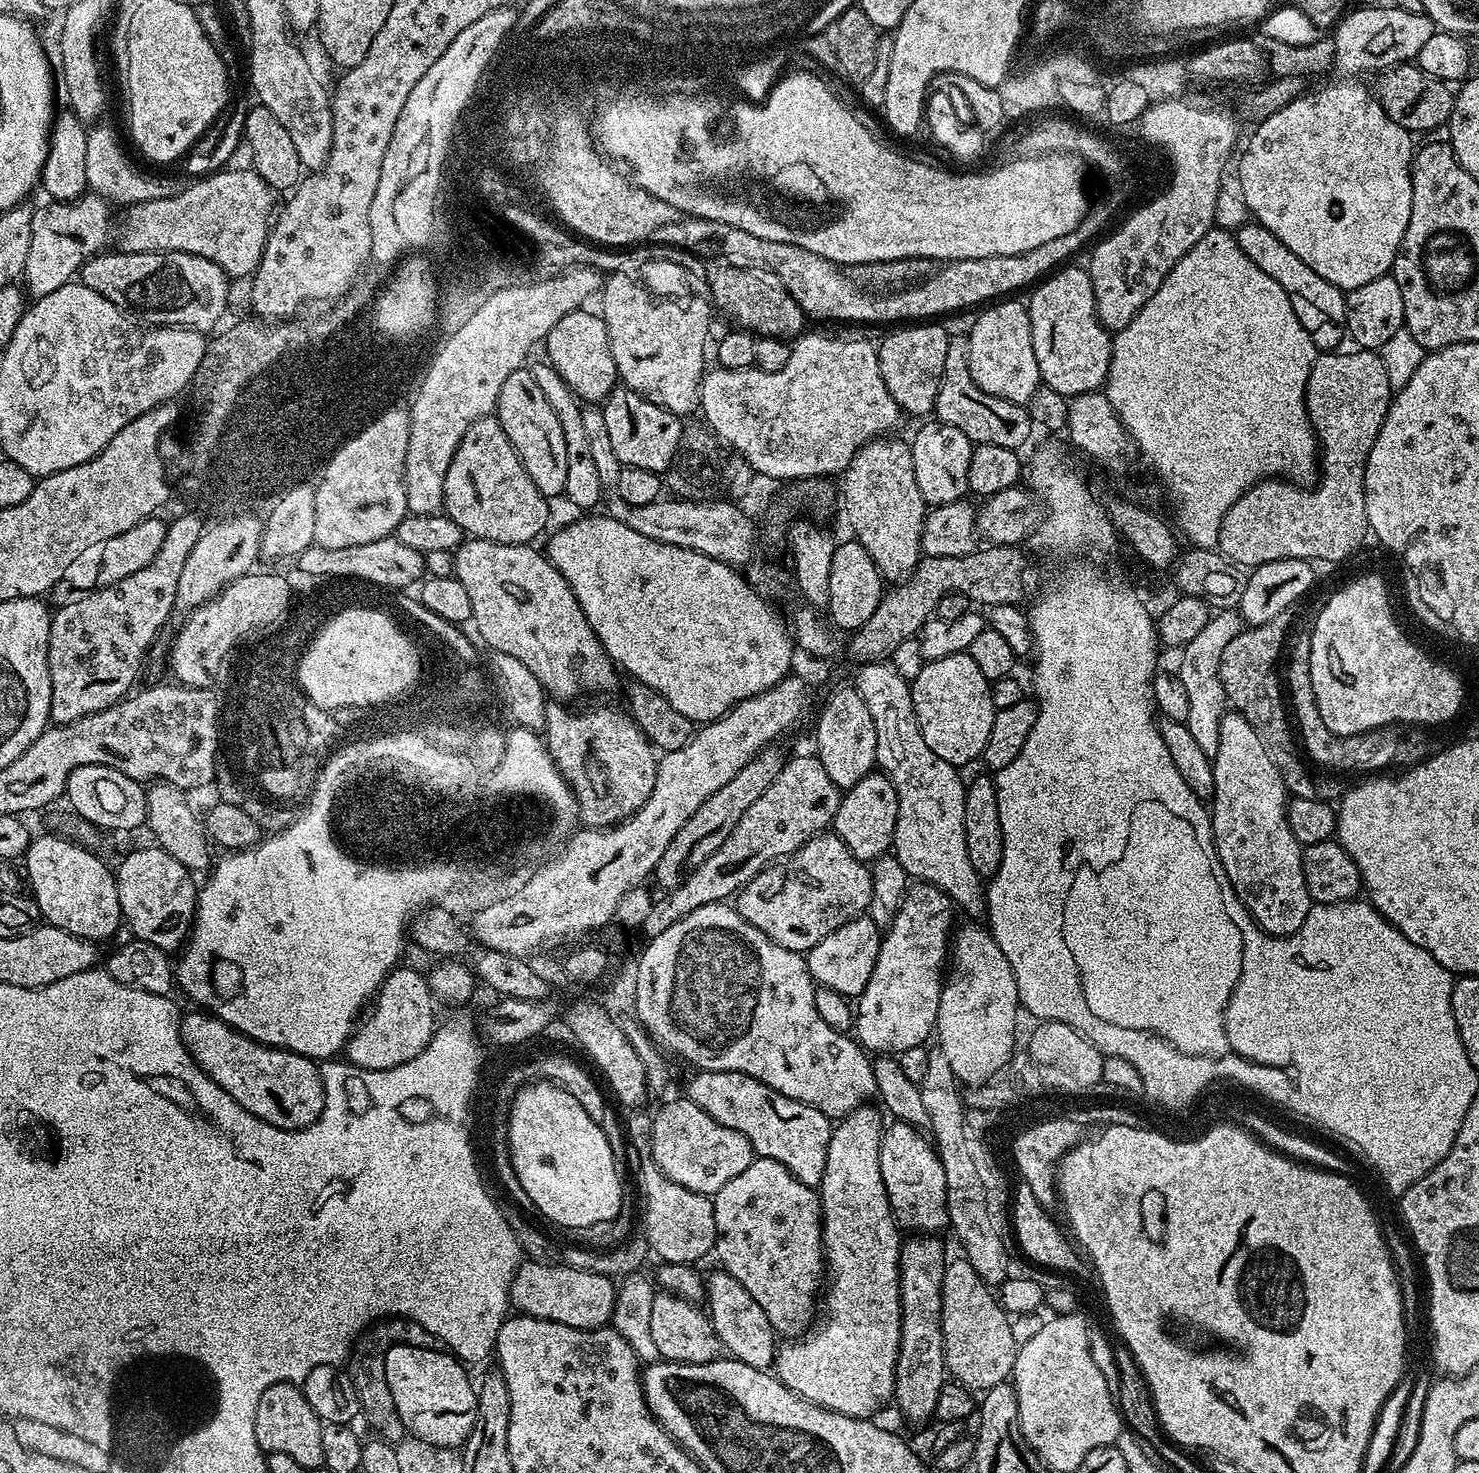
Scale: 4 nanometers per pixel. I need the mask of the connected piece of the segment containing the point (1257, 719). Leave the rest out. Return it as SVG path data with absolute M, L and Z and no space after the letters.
M1286 611L1278 614L1278 618L1270 618L1270 622L1245 627L1243 632L1238 633L1230 641L1230 646L1222 650L1220 680L1225 688L1227 703L1235 711L1241 712L1246 722L1250 722L1250 726L1254 726L1254 730L1262 738L1266 754L1270 754L1274 766L1278 766L1278 774L1282 774L1285 789L1292 796L1315 800L1318 796L1316 784L1308 777L1309 765L1294 739L1286 696L1282 691L1282 676L1281 673L1280 676L1276 673L1276 663L1279 660L1281 663L1282 653L1293 627L1292 615L1291 611Z

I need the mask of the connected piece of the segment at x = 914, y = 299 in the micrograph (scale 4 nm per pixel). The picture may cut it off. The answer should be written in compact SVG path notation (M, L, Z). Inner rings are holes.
M697 216L674 218L670 223L658 226L658 230L652 232L651 239L657 240L657 245L682 248L699 258L717 256L734 266L773 271L790 292L790 297L798 302L805 315L813 321L841 320L844 324L887 326L896 326L901 322L928 322L933 318L963 313L963 308L972 308L975 304L984 306L1020 294L1023 288L1031 289L1065 262L1071 261L1068 259L1089 243L1086 226L1082 226L1082 230L1075 229L1066 234L1066 238L1056 238L1056 242L1045 242L1034 250L1026 250L1026 254L954 260L937 267L940 269L933 276L917 284L909 283L899 290L867 292L859 288L850 277L843 276L839 265L831 264L826 258L802 246L794 246L790 242L770 242L770 238L746 234L746 230L738 230L738 226L726 226L717 220L699 220Z

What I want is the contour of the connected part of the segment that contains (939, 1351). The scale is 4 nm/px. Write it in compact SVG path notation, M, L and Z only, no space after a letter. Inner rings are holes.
M916 1234L908 1239L900 1245L900 1354L894 1404L910 1423L924 1424L935 1417L938 1394L946 1383L940 1293L946 1255L935 1235Z

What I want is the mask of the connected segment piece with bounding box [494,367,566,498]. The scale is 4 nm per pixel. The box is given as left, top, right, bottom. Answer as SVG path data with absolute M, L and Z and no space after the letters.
M520 368L502 382L494 415L502 430L506 430L506 438L510 438L516 447L526 474L530 474L530 482L538 486L543 496L559 497L566 486L566 438L562 434L562 425L558 423L558 414L554 414L550 402L546 402L542 390L534 383L531 370Z

